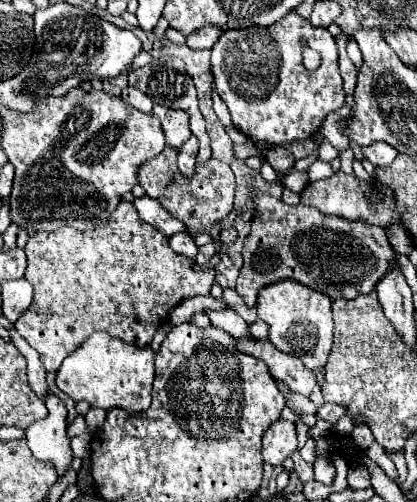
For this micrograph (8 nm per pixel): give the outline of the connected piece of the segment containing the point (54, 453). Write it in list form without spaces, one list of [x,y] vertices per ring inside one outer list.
[[[53,393],[47,395],[45,405],[49,415],[41,421],[31,423],[25,429],[25,441],[33,451],[35,459],[51,463],[59,477],[63,477],[73,463],[73,453],[67,437],[67,409],[61,399]]]

